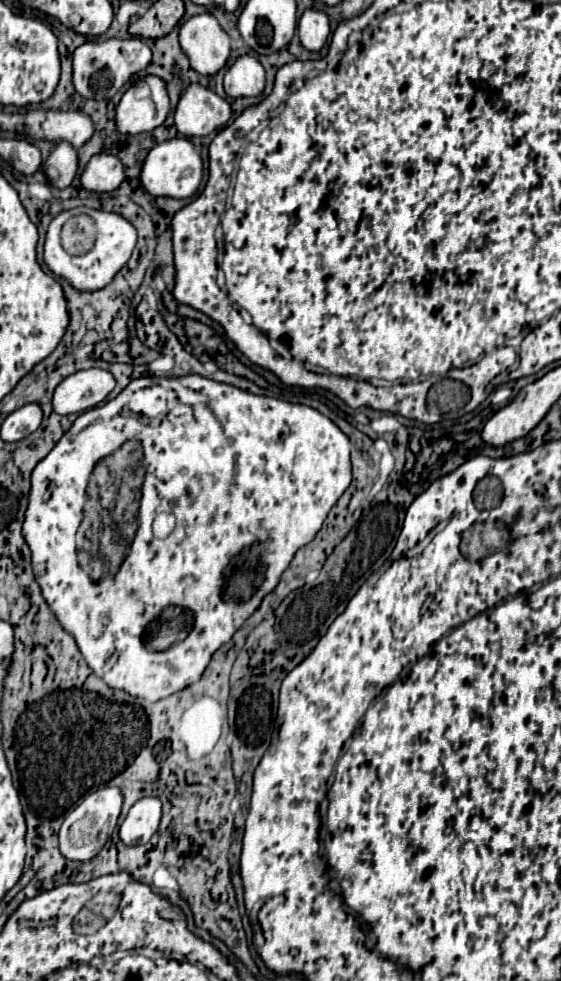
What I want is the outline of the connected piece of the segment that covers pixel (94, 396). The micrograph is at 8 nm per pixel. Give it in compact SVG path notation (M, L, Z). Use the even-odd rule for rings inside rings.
M85 369L63 379L53 395L53 409L59 415L87 411L107 399L115 387L115 377L107 369Z

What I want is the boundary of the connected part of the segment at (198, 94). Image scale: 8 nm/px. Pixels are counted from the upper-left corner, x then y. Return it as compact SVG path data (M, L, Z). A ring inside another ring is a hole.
M189 83L175 109L175 127L181 135L209 135L231 119L231 105L209 87Z

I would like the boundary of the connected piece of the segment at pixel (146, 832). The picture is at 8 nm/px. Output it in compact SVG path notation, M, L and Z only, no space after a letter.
M143 797L131 809L123 825L119 827L119 837L127 845L147 843L147 839L157 831L161 821L161 801L157 797Z

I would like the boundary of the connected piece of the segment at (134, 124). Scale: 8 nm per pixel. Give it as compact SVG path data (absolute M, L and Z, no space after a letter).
M147 75L131 85L121 97L115 123L121 133L137 135L159 127L169 113L169 97L161 77Z

